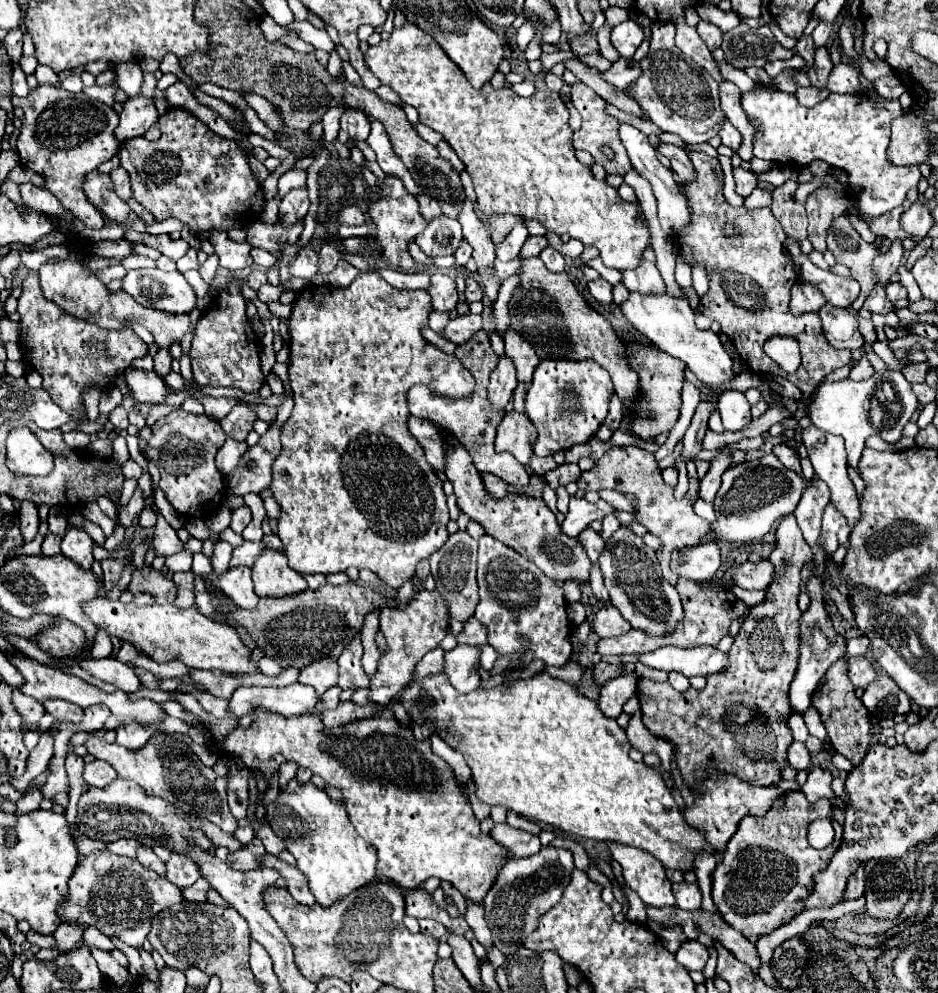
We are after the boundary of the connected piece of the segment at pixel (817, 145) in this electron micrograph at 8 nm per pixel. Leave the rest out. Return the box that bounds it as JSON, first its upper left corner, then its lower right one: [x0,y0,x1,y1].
[741,76,921,216]

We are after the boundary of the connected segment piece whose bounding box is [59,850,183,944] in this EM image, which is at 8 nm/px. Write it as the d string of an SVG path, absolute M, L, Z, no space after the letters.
M101 850L85 856L75 868L75 874L71 876L69 882L71 886L69 886L67 900L59 910L61 920L79 922L83 926L89 924L97 926L103 934L107 936L115 934L121 940L127 940L131 944L135 944L131 932L145 928L151 916L183 900L183 890L179 886L143 868L139 860L123 858L111 854L109 850Z

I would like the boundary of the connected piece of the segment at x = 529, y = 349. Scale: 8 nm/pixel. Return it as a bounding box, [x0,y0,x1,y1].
[503,330,539,382]

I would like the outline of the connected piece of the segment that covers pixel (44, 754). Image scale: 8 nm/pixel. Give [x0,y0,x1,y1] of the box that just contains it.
[13,734,53,790]

